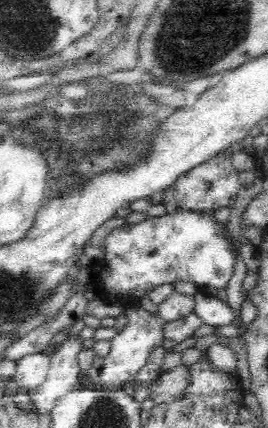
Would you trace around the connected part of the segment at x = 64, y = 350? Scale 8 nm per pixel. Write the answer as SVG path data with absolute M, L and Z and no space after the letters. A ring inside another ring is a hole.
M73 336L59 344L51 354L50 368L46 379L31 393L35 407L41 411L51 411L55 401L63 396L82 377L77 356L83 350L83 340Z

